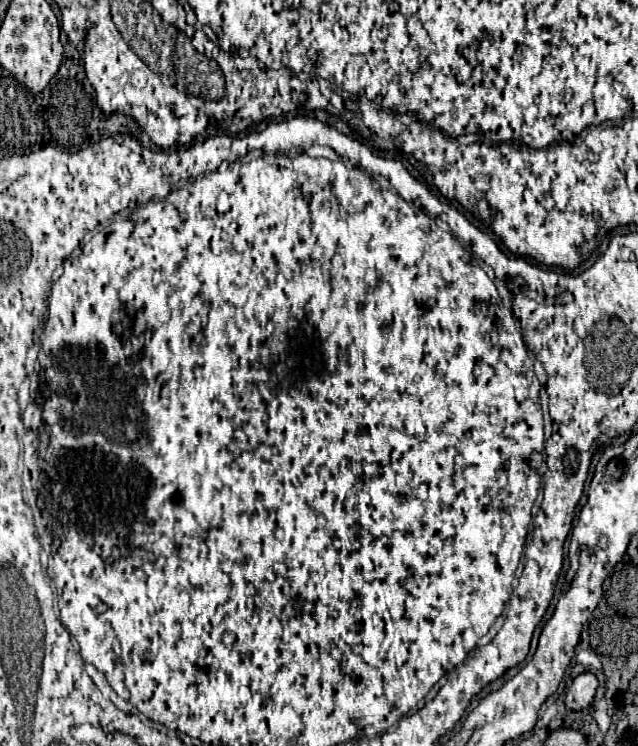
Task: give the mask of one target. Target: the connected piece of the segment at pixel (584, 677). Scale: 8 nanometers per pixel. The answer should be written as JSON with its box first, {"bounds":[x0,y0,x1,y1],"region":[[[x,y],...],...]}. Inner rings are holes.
{"bounds":[565,672,597,712],"region":[[[583,672],[579,674],[571,688],[567,690],[567,698],[565,698],[565,704],[567,708],[579,712],[579,710],[585,710],[591,706],[593,702],[593,696],[595,696],[595,690],[597,690],[597,678],[593,672]]]}

